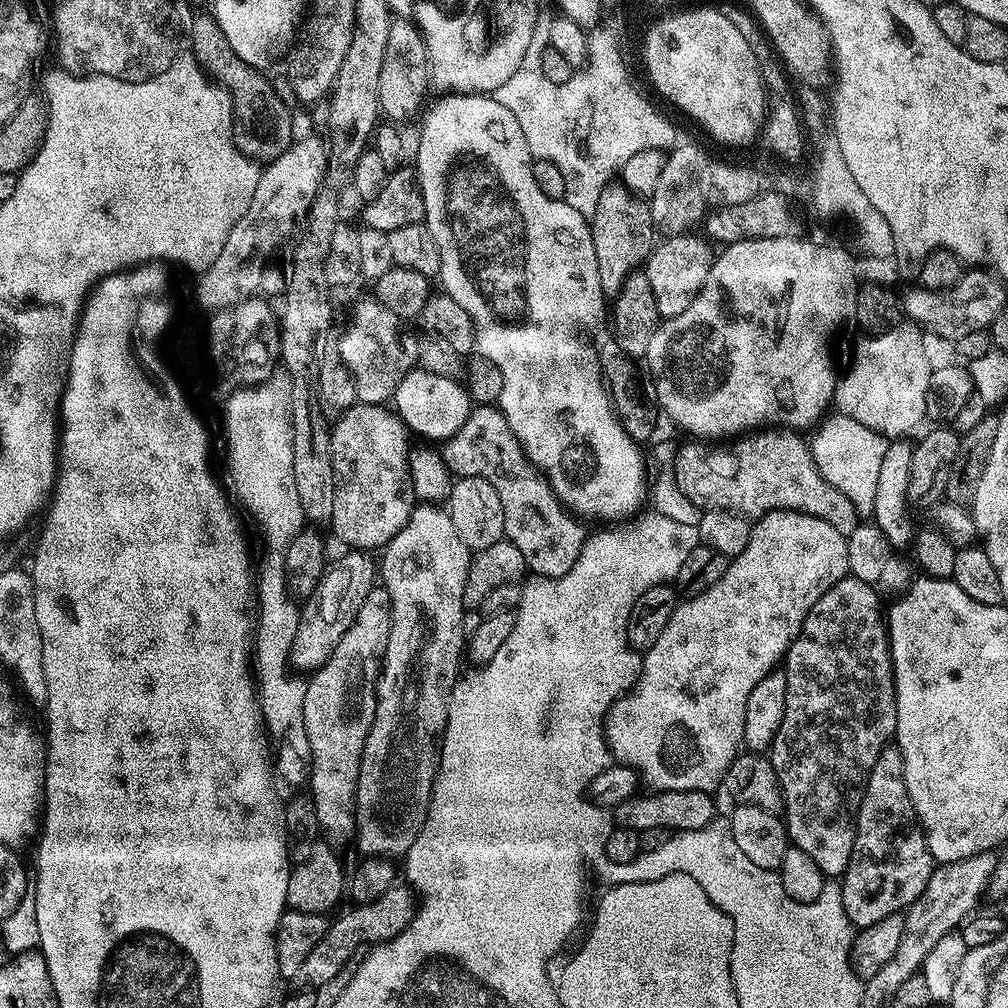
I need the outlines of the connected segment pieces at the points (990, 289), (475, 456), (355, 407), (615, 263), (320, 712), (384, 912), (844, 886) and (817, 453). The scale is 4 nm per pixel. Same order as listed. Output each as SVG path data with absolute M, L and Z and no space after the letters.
M980 268L973 272L965 271L960 281L944 292L931 292L929 288L913 286L902 296L903 315L925 333L933 332L948 342L955 342L965 334L985 331L1006 303L1005 285L991 271L988 272L983 272Z
M473 407L456 435L443 441L442 455L453 477L486 478L498 490L504 511L504 535L518 546L532 576L558 578L574 566L586 539L586 531L580 525L583 523L561 505L547 480L528 461L499 407Z
M355 403L331 425L334 514L330 531L352 550L383 549L406 526L414 507L408 475L410 433L391 407Z
M609 182L598 199L597 210L590 219L594 258L598 258L598 278L605 293L619 293L623 280L648 259L654 247L652 215L648 200L631 192L623 182Z
M373 586L370 594L358 606L358 618L342 634L338 646L334 646L334 654L318 669L311 673L304 690L304 738L308 741L310 757L310 795L313 806L316 807L319 831L329 841L337 845L353 839L356 834L356 779L360 769L362 750L366 746L366 738L370 734L370 726L376 713L376 681L380 678L380 670L384 659L384 651L390 638L392 625L392 603L388 589L383 586Z
M389 886L384 889L382 898L378 898L369 904L356 904L349 912L344 912L335 921L329 923L326 934L318 946L314 946L314 954L302 962L302 970L298 970L295 983L308 990L321 988L334 974L338 974L343 968L349 967L353 963L352 955L359 950L363 944L375 946L385 944L387 940L393 940L416 916L418 909L418 896L411 887L396 888Z
M889 742L878 754L856 812L854 846L840 884L842 906L857 929L903 913L926 890L934 861L906 790L902 754Z
M839 414L825 415L816 431L816 437L810 440L810 447L818 474L822 474L834 490L850 498L857 517L871 517L874 513L874 494L878 490L878 474L882 458L886 458L889 441L882 434L870 430L870 426L862 426L862 422L854 422L854 418Z

